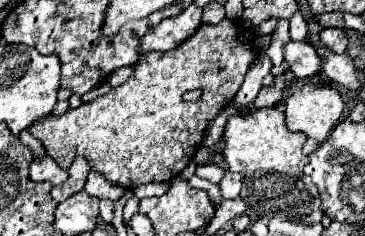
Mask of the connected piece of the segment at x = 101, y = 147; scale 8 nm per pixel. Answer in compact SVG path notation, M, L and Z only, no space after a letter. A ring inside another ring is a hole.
M223 17L223 21L217 25L203 23L179 47L171 51L149 51L147 55L141 55L131 79L111 89L107 95L83 103L77 109L67 109L59 117L47 115L35 121L27 131L43 143L47 155L53 157L61 169L69 169L75 157L85 157L93 171L99 171L107 181L125 189L135 189L153 181L171 181L191 163L195 151L205 139L209 123L237 95L243 77L257 55L259 47L253 41L245 41L245 27L239 21ZM191 89L201 89L199 101L183 99L183 93Z

